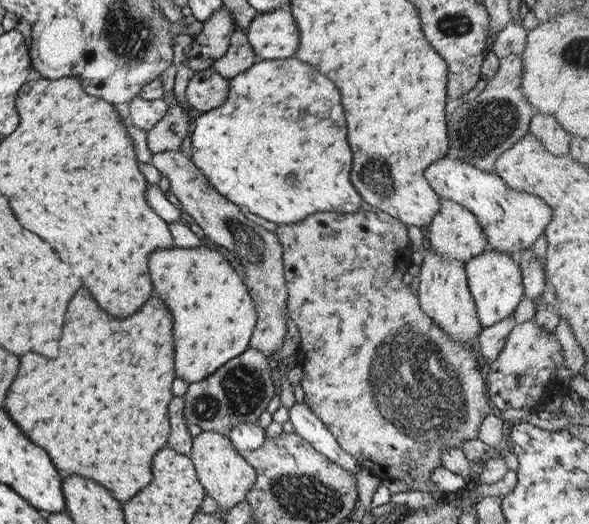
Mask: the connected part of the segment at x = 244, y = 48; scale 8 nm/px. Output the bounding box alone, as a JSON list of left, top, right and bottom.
[211,29,257,79]

